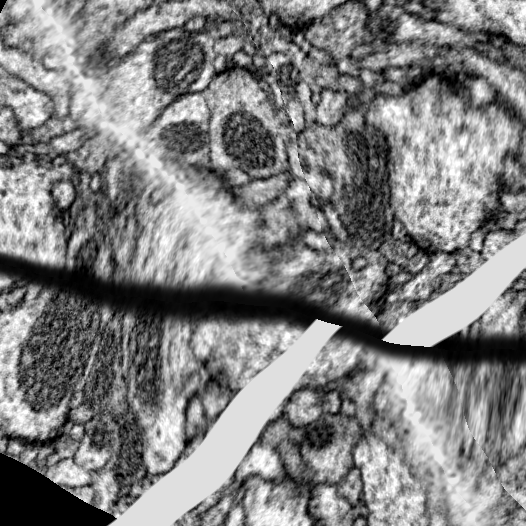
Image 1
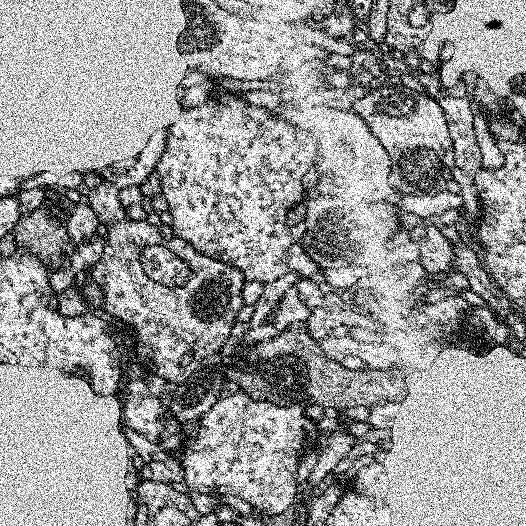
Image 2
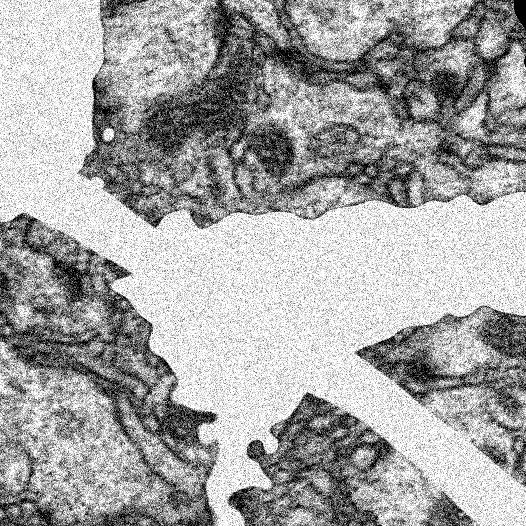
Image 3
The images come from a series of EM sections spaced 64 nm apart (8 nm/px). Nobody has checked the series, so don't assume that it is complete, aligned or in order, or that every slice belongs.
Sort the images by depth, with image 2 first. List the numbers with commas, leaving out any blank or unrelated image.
2, 3, 1

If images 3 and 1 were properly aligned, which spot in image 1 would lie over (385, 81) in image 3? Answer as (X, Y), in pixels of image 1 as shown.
(358, 376)

